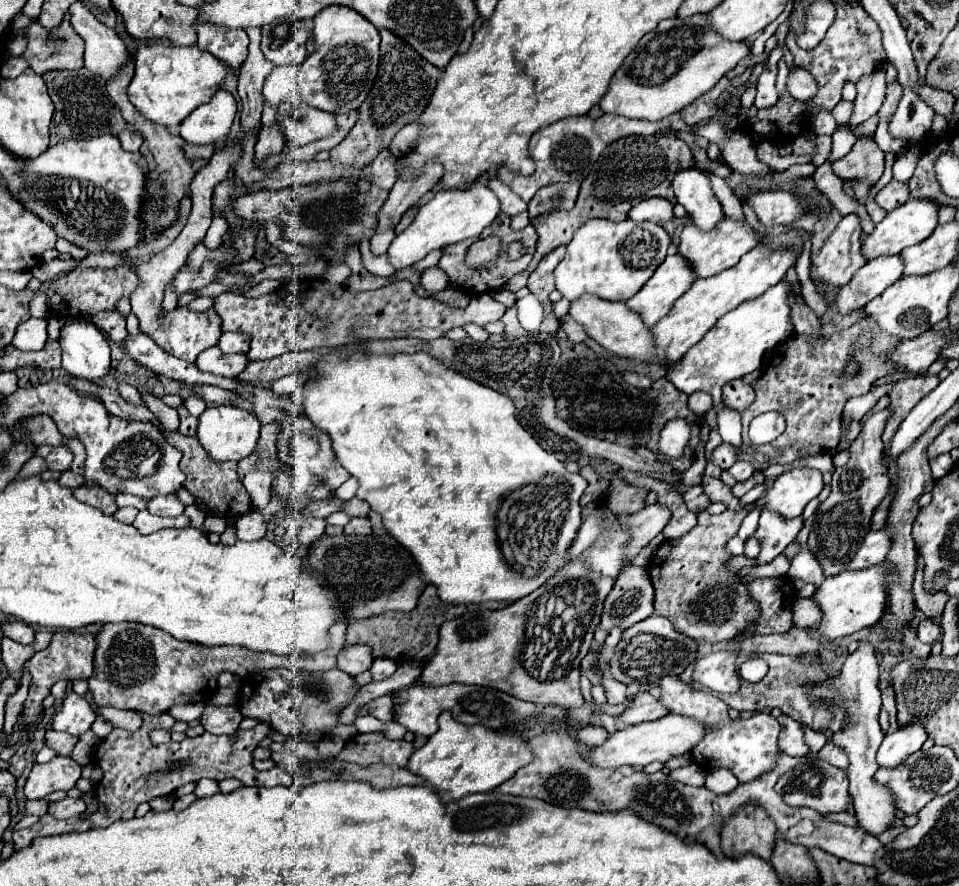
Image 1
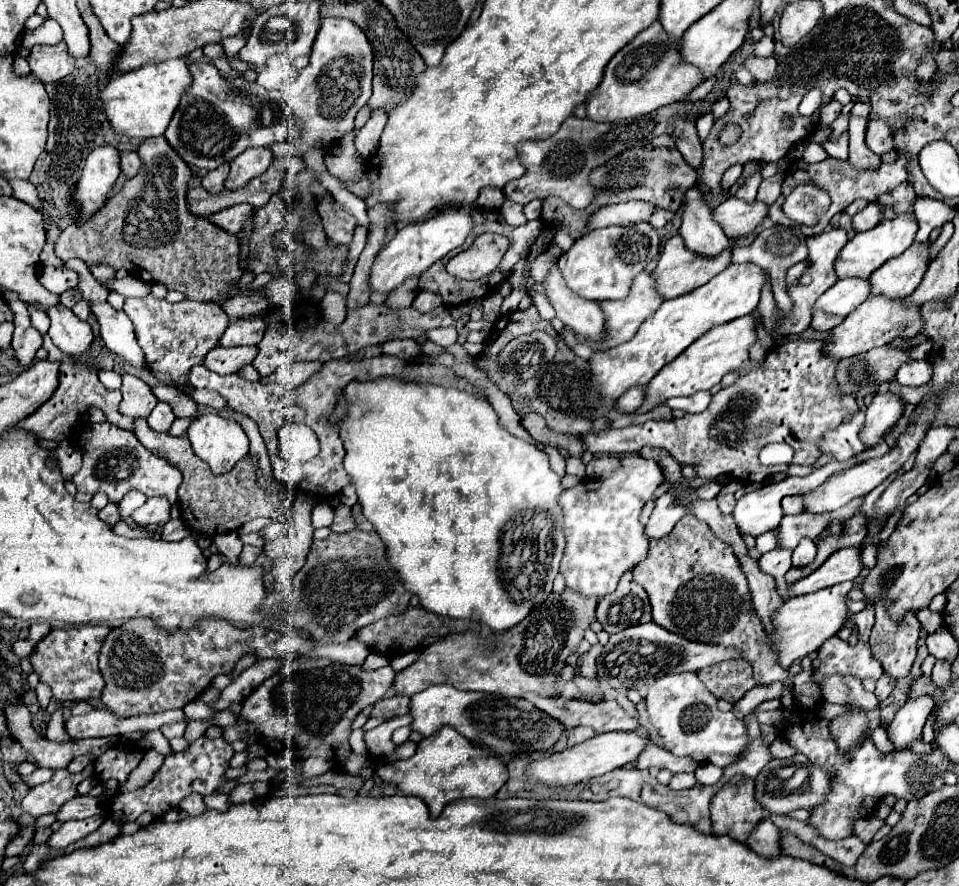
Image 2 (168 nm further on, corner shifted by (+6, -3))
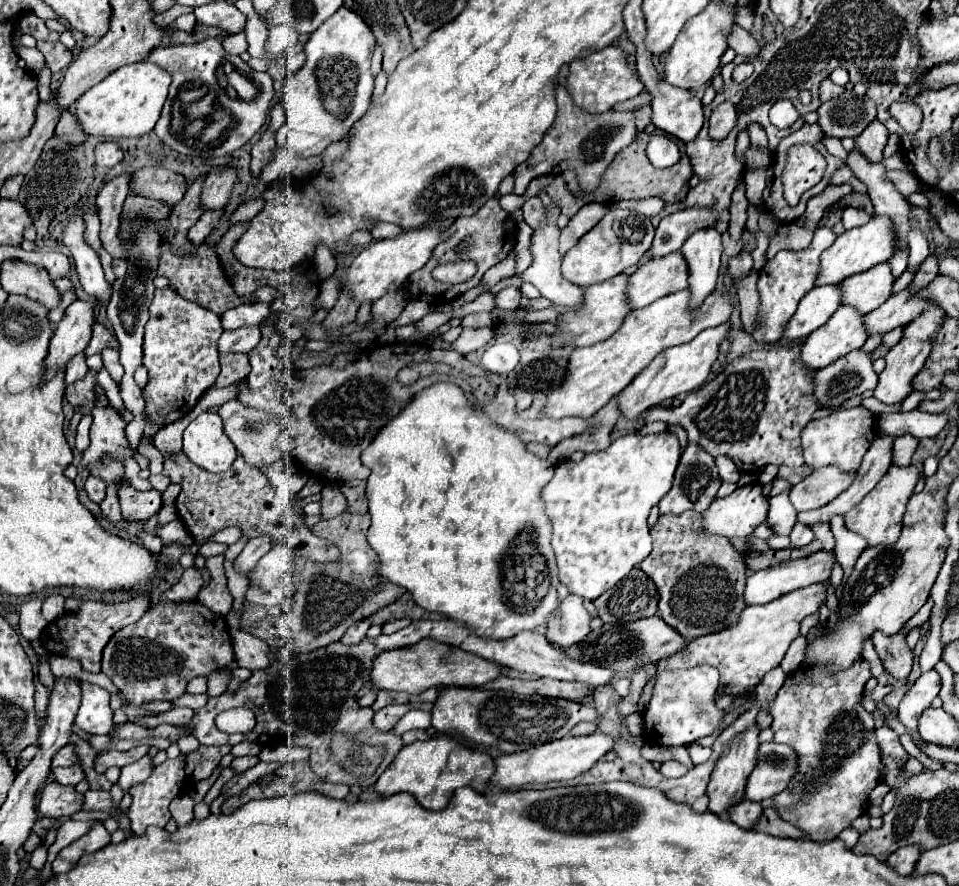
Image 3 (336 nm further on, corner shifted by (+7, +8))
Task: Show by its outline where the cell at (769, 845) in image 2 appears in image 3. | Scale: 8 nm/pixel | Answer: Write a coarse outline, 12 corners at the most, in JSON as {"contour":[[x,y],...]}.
{"contour":[[742,800],[730,808],[728,820],[744,830],[754,830],[762,804]]}

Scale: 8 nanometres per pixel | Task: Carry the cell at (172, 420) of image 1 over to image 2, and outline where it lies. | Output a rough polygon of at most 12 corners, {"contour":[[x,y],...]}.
{"contour":[[123,375],[119,413],[135,419],[135,411],[157,405],[151,387]]}

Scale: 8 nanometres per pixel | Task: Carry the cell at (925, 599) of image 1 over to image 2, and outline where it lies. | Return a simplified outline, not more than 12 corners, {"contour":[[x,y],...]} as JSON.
{"contour":[[923,609],[917,613],[921,627],[931,635],[943,623],[941,615]]}

